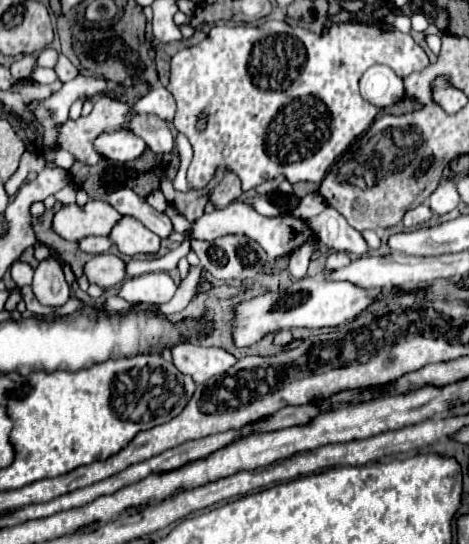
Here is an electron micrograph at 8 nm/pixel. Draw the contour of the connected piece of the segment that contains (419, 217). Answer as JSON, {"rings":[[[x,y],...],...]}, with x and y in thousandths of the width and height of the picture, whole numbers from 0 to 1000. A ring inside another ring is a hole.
{"rings":[[[898,373],[898,377],[889,377],[885,384],[872,384],[872,388],[864,392],[859,414],[864,414],[864,417],[876,417],[876,414],[889,414],[889,410],[910,406],[915,399],[919,399],[919,384],[910,381],[910,373]]]}

